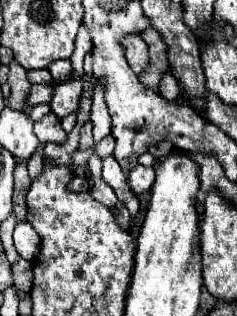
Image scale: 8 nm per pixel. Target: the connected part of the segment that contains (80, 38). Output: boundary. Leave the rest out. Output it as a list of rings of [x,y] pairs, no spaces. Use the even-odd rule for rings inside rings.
[[[82,24],[75,40],[75,49],[70,57],[73,65],[71,79],[76,79],[83,74],[83,63],[85,56],[92,49],[92,41],[86,27]]]

